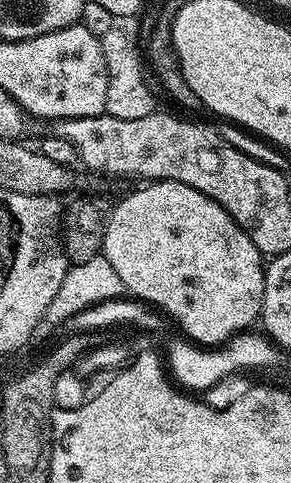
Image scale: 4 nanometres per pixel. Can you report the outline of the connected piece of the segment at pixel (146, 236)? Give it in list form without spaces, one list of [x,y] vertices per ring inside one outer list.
[[[163,179],[161,181],[150,181],[139,187],[142,188],[139,191],[132,192],[127,199],[120,200],[116,205],[113,204],[110,218],[106,221],[106,232],[102,242],[102,254],[105,255],[108,265],[112,265],[112,269],[116,269],[116,273],[120,276],[120,281],[124,281],[127,292],[133,298],[157,308],[168,320],[174,323],[175,321],[178,322],[178,327],[182,330],[179,332],[186,339],[198,345],[222,345],[227,342],[225,339],[232,338],[237,331],[242,331],[245,327],[252,326],[253,323],[255,326],[262,314],[266,269],[264,256],[262,252],[256,249],[256,245],[248,237],[248,233],[244,233],[244,229],[240,229],[238,222],[220,204],[188,185],[177,183],[171,179]]]

